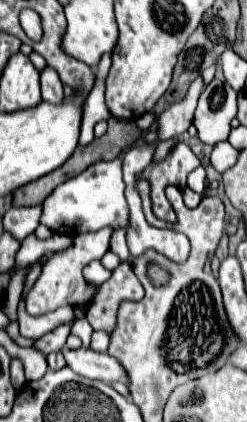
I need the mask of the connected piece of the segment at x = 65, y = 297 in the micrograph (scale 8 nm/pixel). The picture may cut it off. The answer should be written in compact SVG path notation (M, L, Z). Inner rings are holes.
M106 226L102 230L96 230L96 232L82 232L74 238L74 244L66 250L58 250L58 252L52 252L48 262L44 264L42 268L42 274L40 278L34 282L32 290L26 294L26 312L30 316L42 316L42 314L48 314L60 306L74 306L74 304L80 304L80 306L86 306L92 302L94 294L96 294L96 288L90 286L84 276L82 276L82 268L92 262L92 260L100 260L106 252L108 252L108 246L110 246L110 234L112 234L112 228Z

